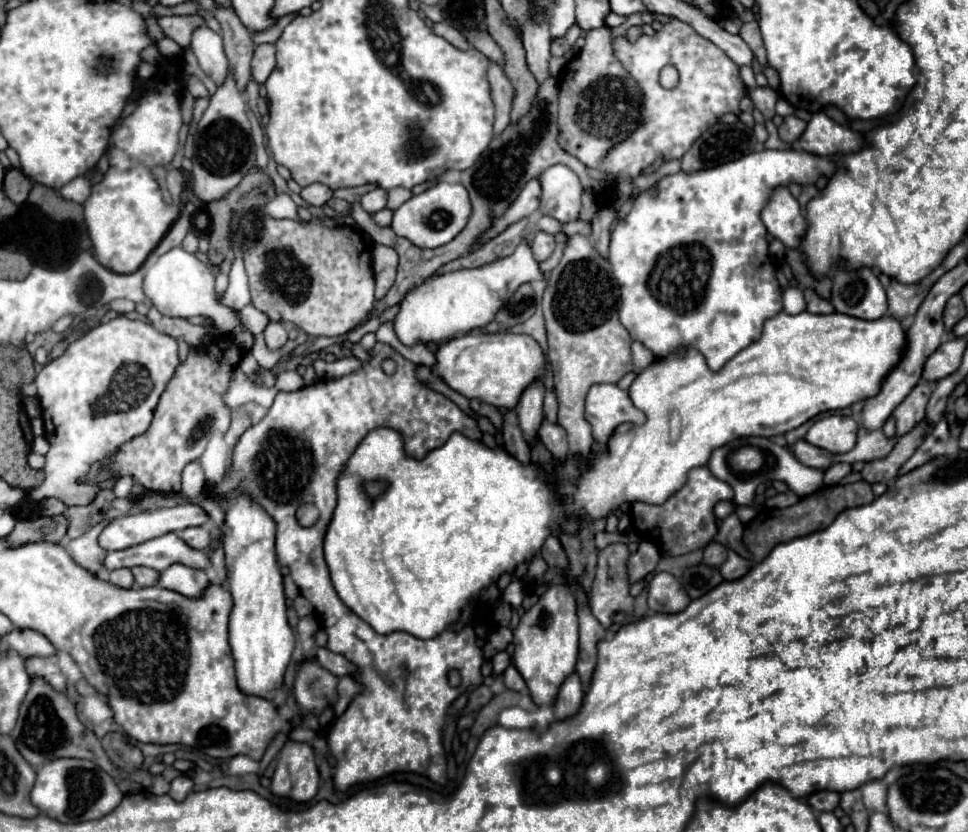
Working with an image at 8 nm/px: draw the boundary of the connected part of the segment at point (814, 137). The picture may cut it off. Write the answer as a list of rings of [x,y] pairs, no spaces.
[[[816,112],[802,136],[796,140],[796,146],[800,150],[818,156],[832,156],[836,152],[856,152],[862,148],[862,144],[862,134],[836,124],[824,112]]]

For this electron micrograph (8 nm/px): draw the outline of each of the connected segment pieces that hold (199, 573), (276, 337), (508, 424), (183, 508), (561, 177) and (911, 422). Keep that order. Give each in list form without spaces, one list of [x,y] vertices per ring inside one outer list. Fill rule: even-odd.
[[[172,564],[160,574],[158,586],[184,594],[186,598],[200,598],[202,592],[210,586],[210,580],[204,570],[188,568],[182,564]]]
[[[278,322],[268,324],[268,328],[264,330],[264,338],[266,338],[266,346],[270,350],[280,350],[288,342],[286,328],[282,324],[278,324]]]
[[[508,410],[504,414],[504,428],[502,428],[502,434],[504,434],[504,444],[506,444],[506,450],[516,456],[522,464],[528,464],[530,462],[530,446],[528,442],[524,440],[524,434],[518,426],[518,416],[514,410]]]
[[[178,504],[174,508],[158,508],[158,510],[152,510],[152,512],[130,512],[130,514],[124,514],[124,516],[118,516],[114,520],[110,520],[102,534],[100,534],[100,546],[104,550],[124,550],[124,548],[130,548],[130,546],[138,546],[146,540],[152,540],[152,538],[158,538],[162,534],[168,534],[168,532],[178,532],[178,530],[184,530],[184,528],[190,528],[190,526],[202,526],[206,524],[210,518],[208,514],[196,506],[196,504]]]
[[[564,164],[550,166],[540,174],[542,200],[540,210],[560,222],[574,222],[582,210],[582,184],[578,176]]]
[[[920,382],[918,386],[914,386],[914,390],[904,398],[904,402],[894,410],[896,416],[896,436],[904,436],[908,434],[914,426],[918,426],[924,420],[924,412],[926,412],[926,404],[930,400],[934,386],[928,382]]]

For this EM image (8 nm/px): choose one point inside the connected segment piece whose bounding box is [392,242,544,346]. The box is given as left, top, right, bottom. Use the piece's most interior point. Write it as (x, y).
(439, 308)

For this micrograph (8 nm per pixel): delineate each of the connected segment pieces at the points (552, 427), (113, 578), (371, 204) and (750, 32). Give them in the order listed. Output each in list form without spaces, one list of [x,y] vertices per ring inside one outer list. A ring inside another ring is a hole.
[[[544,420],[542,426],[540,426],[540,430],[538,430],[538,436],[544,442],[544,446],[552,452],[554,458],[558,458],[558,460],[564,460],[566,458],[566,454],[568,454],[566,430],[562,430],[560,424],[554,424],[554,422]]]
[[[120,568],[120,570],[110,572],[110,582],[114,586],[120,586],[120,588],[132,588],[134,576],[132,576],[132,572],[128,568]]]
[[[374,188],[360,198],[360,204],[368,214],[376,214],[378,210],[386,208],[386,200],[388,200],[388,192],[384,188]]]
[[[746,22],[746,24],[742,24],[742,28],[740,28],[740,38],[750,46],[750,50],[754,52],[756,60],[760,62],[760,66],[766,68],[766,66],[768,66],[768,60],[766,60],[766,50],[764,50],[764,44],[762,44],[762,36],[760,36],[758,24],[756,24],[756,22]]]

